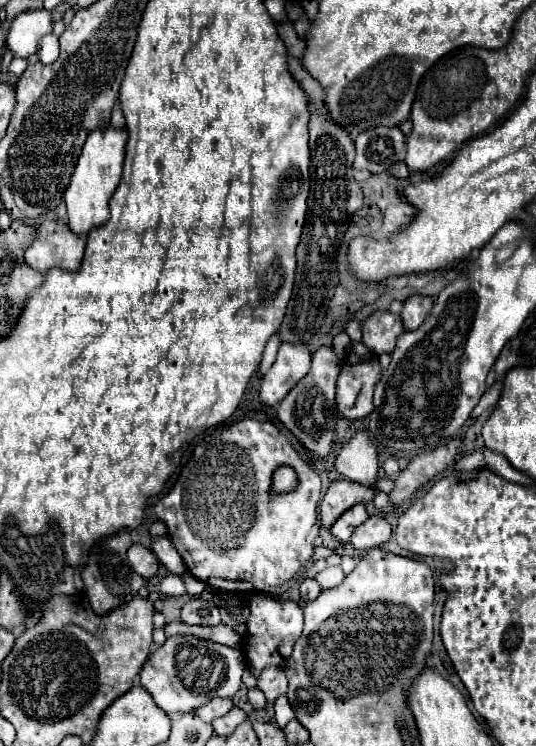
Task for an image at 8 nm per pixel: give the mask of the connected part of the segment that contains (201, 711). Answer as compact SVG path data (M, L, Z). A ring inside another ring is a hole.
M215 697L215 699L211 699L209 703L205 703L205 705L197 707L197 709L195 709L195 713L197 713L205 723L211 723L213 719L217 719L217 717L225 715L231 707L233 707L233 701L231 701L231 699Z

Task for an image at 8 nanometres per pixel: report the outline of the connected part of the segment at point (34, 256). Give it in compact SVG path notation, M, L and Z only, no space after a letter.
M45 219L37 229L33 245L25 251L25 263L43 275L51 267L77 271L83 261L83 251L85 237L71 233L65 221Z

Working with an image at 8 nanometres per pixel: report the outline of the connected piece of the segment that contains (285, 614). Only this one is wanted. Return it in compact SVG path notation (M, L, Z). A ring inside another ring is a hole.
M253 593L249 599L249 619L247 619L247 641L243 645L245 659L255 677L269 665L283 667L289 659L293 643L299 639L303 631L303 607L293 599L279 599L263 593ZM279 649L289 649L287 653L279 653Z

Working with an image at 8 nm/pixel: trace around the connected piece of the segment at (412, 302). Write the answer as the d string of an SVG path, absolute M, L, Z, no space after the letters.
M411 295L403 301L403 309L401 309L401 321L405 325L407 331L413 331L421 325L421 321L425 319L425 315L429 313L433 301L431 297L423 297L423 295Z

